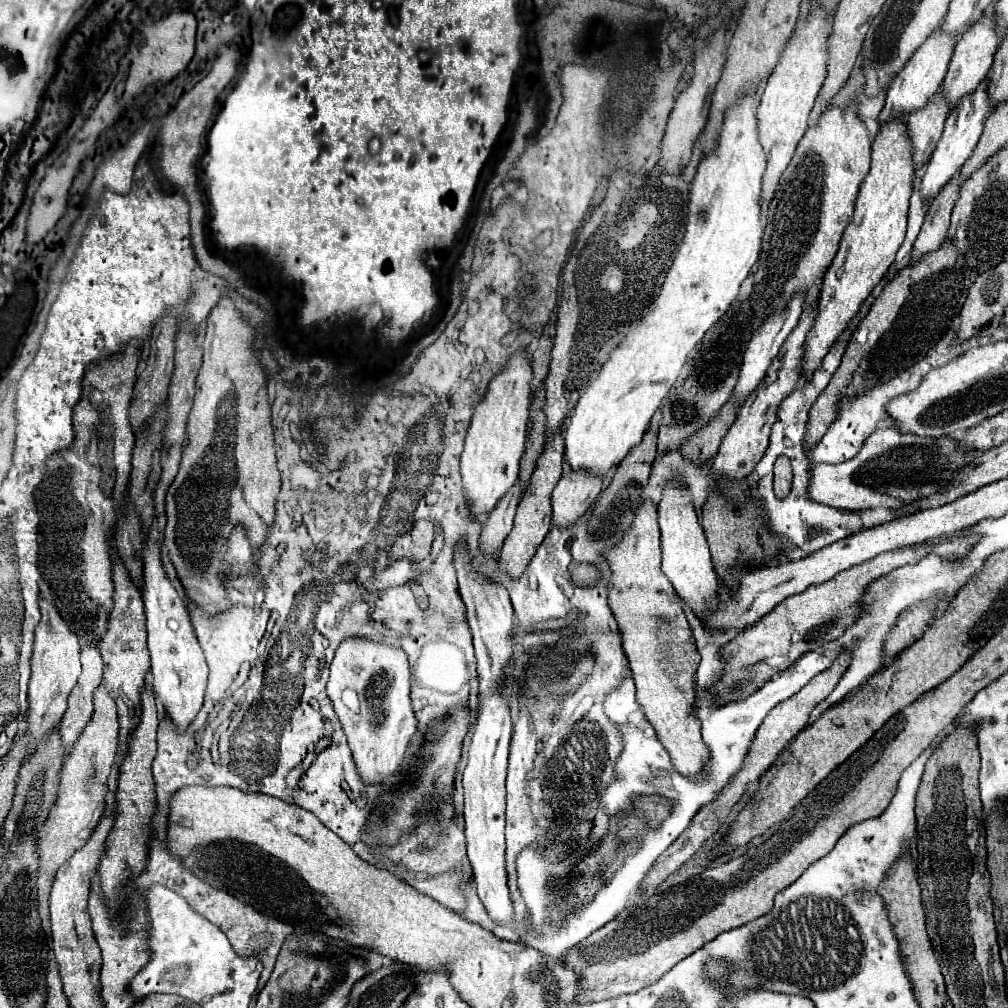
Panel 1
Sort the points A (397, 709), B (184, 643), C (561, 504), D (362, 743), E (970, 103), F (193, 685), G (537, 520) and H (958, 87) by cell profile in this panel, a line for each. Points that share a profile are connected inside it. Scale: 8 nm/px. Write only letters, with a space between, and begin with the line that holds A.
A D
B F
C
E
G
H

